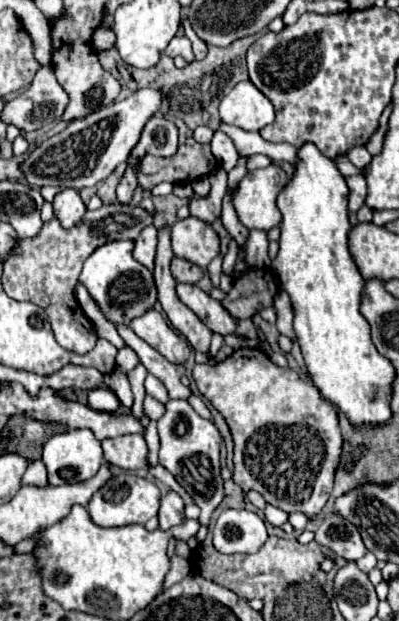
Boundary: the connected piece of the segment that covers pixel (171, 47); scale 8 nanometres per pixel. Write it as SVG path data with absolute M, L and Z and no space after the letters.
M173 38L169 44L167 44L167 48L165 48L165 54L167 56L183 56L187 62L191 62L191 60L195 60L195 56L193 56L193 50L191 50L191 42L189 42L189 38Z

